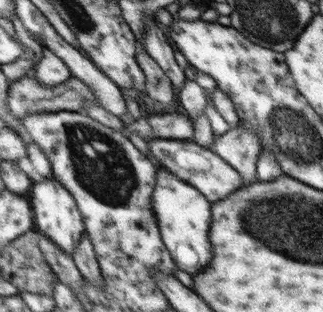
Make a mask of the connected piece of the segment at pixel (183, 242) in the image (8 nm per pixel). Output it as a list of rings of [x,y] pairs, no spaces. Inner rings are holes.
[[[163,167],[156,172],[156,181],[155,190],[151,194],[151,208],[162,241],[177,268],[189,274],[197,274],[211,262],[209,226],[211,226],[212,203],[187,182]]]

